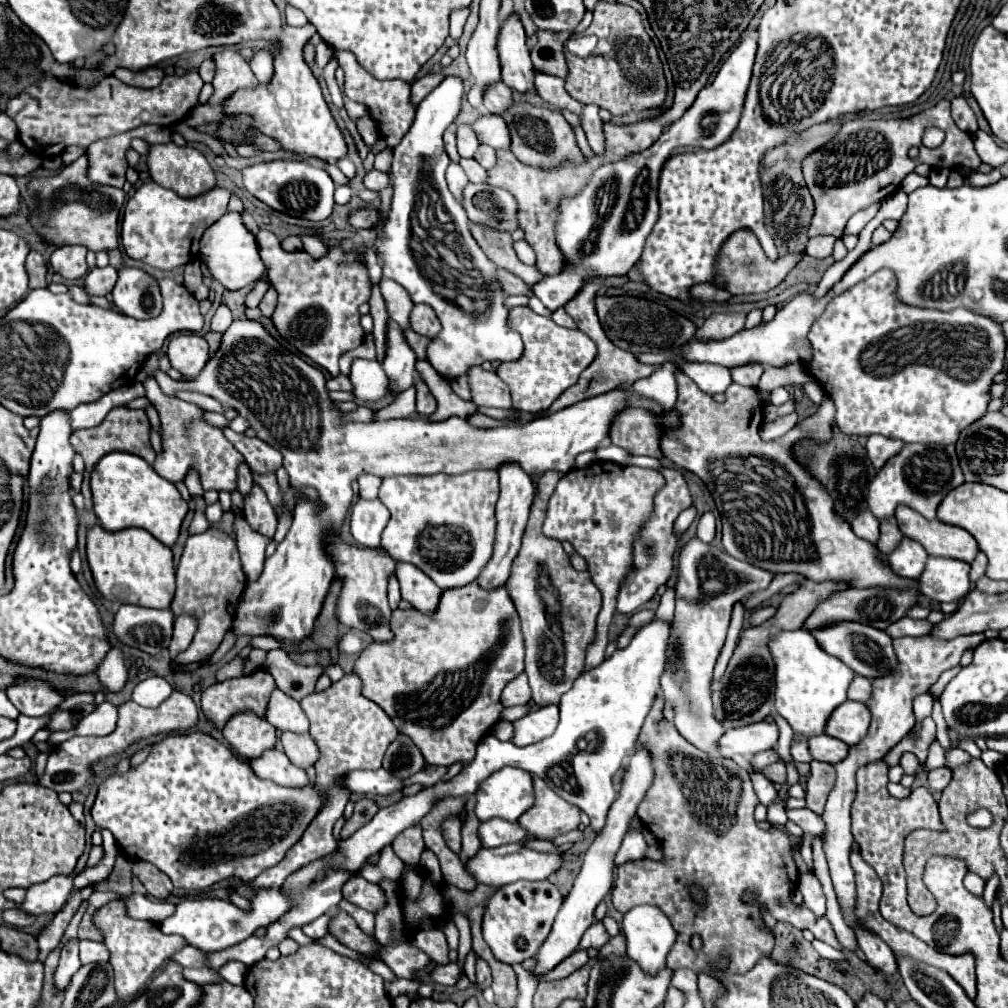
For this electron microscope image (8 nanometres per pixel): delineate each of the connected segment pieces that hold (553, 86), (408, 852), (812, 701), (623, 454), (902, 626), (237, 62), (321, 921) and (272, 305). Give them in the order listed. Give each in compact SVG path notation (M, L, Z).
M536 71L538 95L558 111L566 109L566 111L580 115L586 105L578 103L574 97L570 97L570 93L566 91L564 85L566 85L564 79L558 79L558 77L552 77L552 75L542 75L540 71Z
M410 827L406 831L402 831L394 843L392 843L396 855L404 861L404 863L418 863L420 853L424 851L424 841L422 841L422 829Z
M804 629L784 631L782 635L776 635L770 641L770 651L776 661L776 711L790 723L790 727L794 729L796 735L804 735L806 739L810 739L814 735L822 735L832 711L848 699L848 687L856 673L846 663L842 663L838 657L828 655L818 645L814 635L810 635Z
M616 445L596 449L597 461L616 461L618 465L624 465L630 457L632 457L632 453L628 449L622 449L622 447L616 447Z
M904 617L896 623L892 623L886 631L890 633L890 637L902 637L902 635L926 635L930 629L930 621L916 621L910 617Z
M220 51L214 55L216 75L214 75L214 95L210 97L210 105L224 103L238 89L256 89L258 81L248 67L248 63L236 51Z
M322 915L322 917L314 919L314 923L308 923L308 925L304 927L304 933L306 933L308 937L314 937L314 939L324 937L324 935L328 933L328 923L330 923L330 919L332 919L332 915Z
M270 285L270 289L266 291L266 295L264 295L262 301L260 301L260 311L262 311L262 315L270 317L270 315L274 313L274 309L276 309L276 297L278 297L278 293L276 293L276 289Z

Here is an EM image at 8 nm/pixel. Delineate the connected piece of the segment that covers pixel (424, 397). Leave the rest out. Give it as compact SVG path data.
M422 379L416 381L416 411L420 415L432 415L436 411L436 399Z

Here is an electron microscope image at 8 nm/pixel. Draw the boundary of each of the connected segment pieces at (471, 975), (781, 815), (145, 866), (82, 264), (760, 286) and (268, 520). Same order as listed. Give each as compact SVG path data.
M471 950L466 957L464 971L468 979L474 985L476 980L476 954L473 950Z
M780 795L768 805L768 821L772 825L786 825L786 821L788 821L786 809L784 809L784 801L782 801Z
M134 861L132 871L142 881L146 891L152 893L154 897L168 897L170 895L172 881L156 865L152 865L148 861Z
M84 245L66 246L64 249L56 249L50 256L50 265L56 273L60 273L66 279L78 279L86 275L86 253L88 249Z
M740 229L734 231L722 245L716 257L716 267L714 267L714 283L722 285L722 289L726 289L728 293L764 293L772 287L776 287L778 283L782 283L782 279L786 277L786 273L796 265L796 261L800 259L800 253L788 253L784 257L780 257L776 263L768 261L760 241L756 239L756 235L750 229Z
M252 483L250 493L244 495L242 513L252 529L256 529L258 533L262 533L266 537L274 537L276 513L274 513L274 507L268 503L268 497L258 483Z

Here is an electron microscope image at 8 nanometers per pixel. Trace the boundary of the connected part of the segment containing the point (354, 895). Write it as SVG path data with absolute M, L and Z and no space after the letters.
M354 875L354 879L346 881L346 885L342 887L342 895L344 899L350 899L370 913L378 913L386 905L384 889L376 883L368 883L360 875Z

